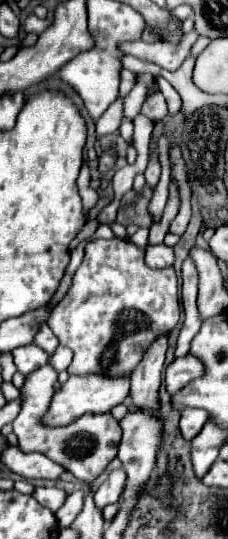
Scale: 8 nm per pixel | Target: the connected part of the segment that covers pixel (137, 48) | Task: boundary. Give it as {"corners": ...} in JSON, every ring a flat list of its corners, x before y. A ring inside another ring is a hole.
{"corners":[[196,31,183,34,179,44,167,44,167,42,155,42,155,44,147,44,143,40,137,42,129,42,123,44,121,48,131,54,137,56,145,62,153,62,159,64,165,70,177,70,179,66,188,58,192,45,198,39,199,34]]}

